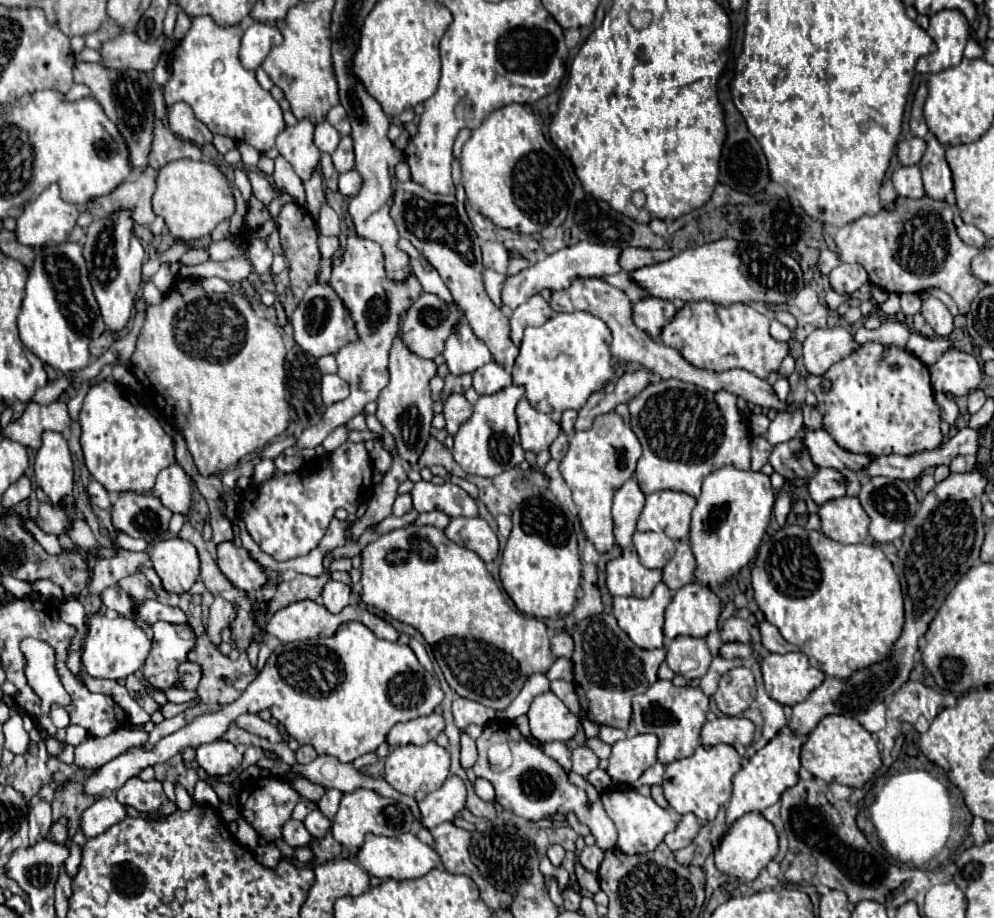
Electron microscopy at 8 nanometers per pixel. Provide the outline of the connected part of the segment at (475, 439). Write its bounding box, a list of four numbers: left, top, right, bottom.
[453,386,525,478]

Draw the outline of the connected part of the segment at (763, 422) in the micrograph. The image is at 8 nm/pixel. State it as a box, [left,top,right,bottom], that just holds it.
[749,414,769,436]

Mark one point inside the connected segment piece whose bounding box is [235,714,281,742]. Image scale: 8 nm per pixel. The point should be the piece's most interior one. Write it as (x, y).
(251, 722)

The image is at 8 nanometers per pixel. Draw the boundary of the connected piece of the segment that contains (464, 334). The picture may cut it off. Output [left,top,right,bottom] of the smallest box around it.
[443,320,491,376]

